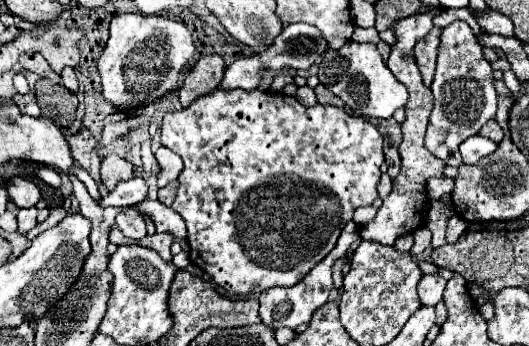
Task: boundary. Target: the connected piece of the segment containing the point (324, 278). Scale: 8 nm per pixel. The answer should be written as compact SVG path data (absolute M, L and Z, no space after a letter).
M350 220L344 226L344 230L342 230L342 234L338 238L338 244L332 248L332 252L320 264L316 264L316 268L310 274L306 274L304 280L300 280L292 288L270 288L270 290L264 290L260 294L260 318L262 318L262 322L268 328L274 328L274 330L276 328L284 328L284 326L286 328L298 328L300 324L310 322L312 320L312 314L318 308L322 308L324 302L328 302L328 296L330 296L330 292L334 288L332 286L332 264L348 252L348 248L352 246L352 242L358 236L360 236L360 228Z

